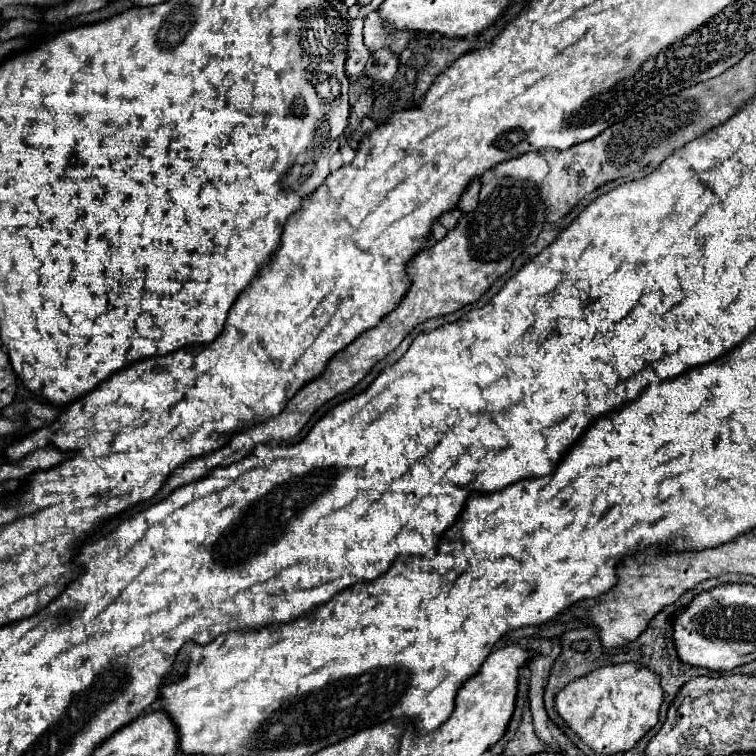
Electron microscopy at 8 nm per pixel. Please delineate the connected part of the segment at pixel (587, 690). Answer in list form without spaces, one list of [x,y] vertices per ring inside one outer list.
[[[639,663],[607,665],[569,683],[555,697],[555,709],[561,719],[587,743],[603,755],[631,751],[637,741],[657,725],[663,689],[659,675]]]

